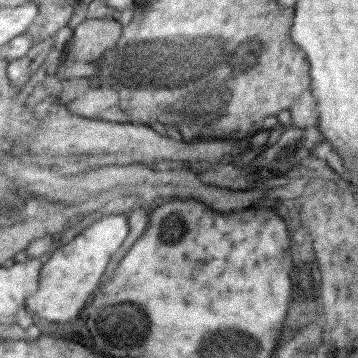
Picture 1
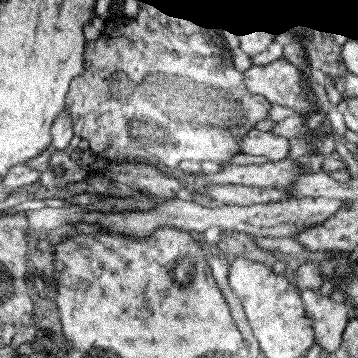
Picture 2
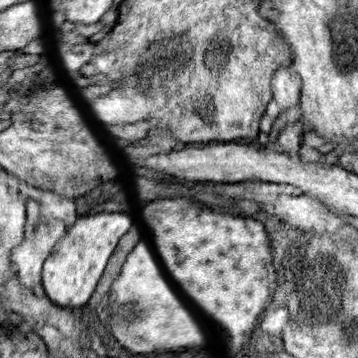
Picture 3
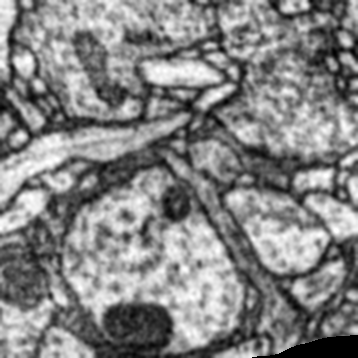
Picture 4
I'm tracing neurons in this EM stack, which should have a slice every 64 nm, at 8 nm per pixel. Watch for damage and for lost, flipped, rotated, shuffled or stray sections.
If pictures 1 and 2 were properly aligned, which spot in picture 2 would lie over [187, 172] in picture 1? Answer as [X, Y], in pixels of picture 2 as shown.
[174, 201]

